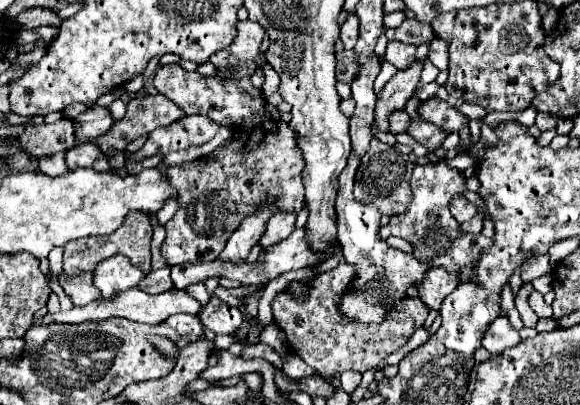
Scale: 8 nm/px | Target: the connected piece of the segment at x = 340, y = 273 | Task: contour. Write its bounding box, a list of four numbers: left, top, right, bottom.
[272,262,430,378]

